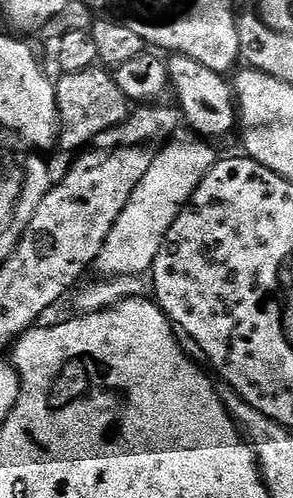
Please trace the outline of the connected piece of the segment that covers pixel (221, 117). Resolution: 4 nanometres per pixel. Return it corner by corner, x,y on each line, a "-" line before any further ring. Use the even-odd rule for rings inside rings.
172,54
167,60
170,90
179,98
178,110
184,124
192,127
194,134
204,141
223,139
237,127
237,100
233,87
224,76
207,69
200,62
184,55

